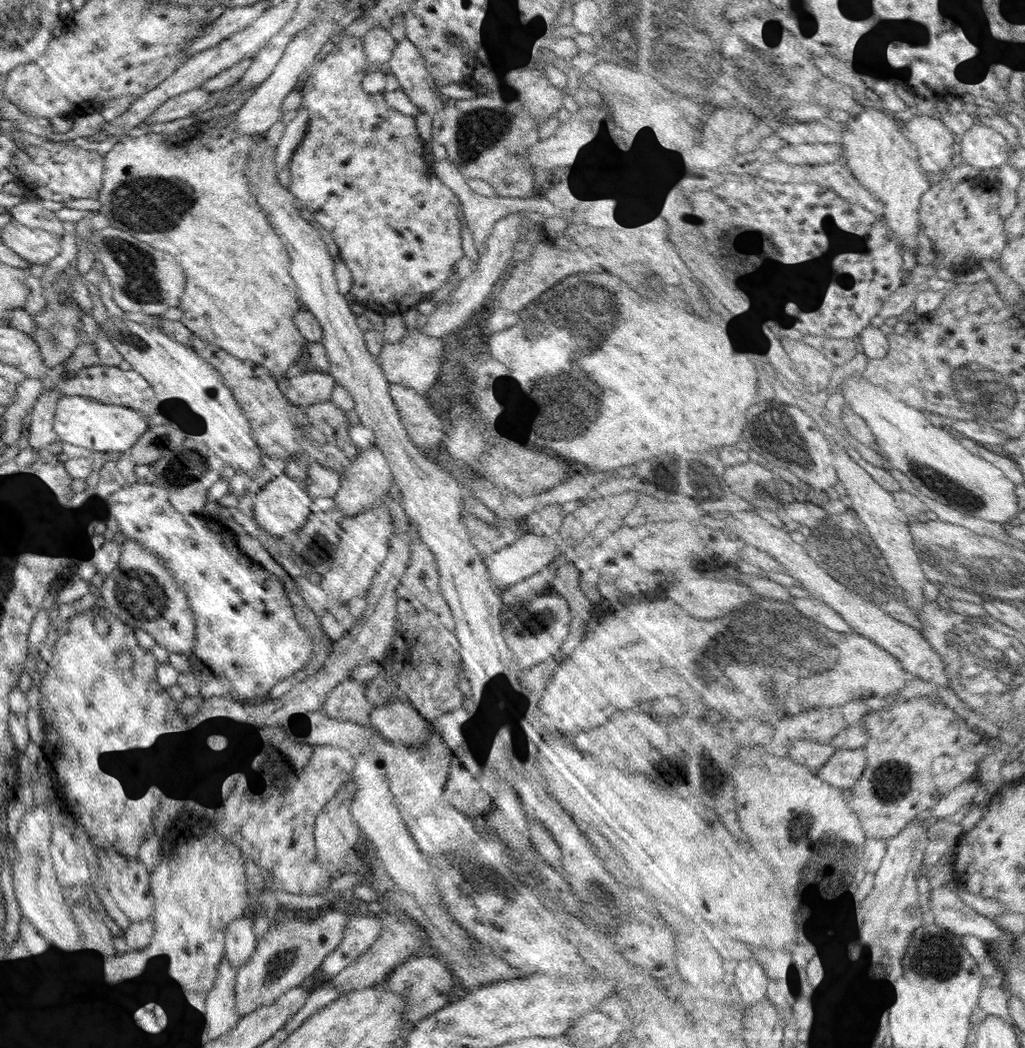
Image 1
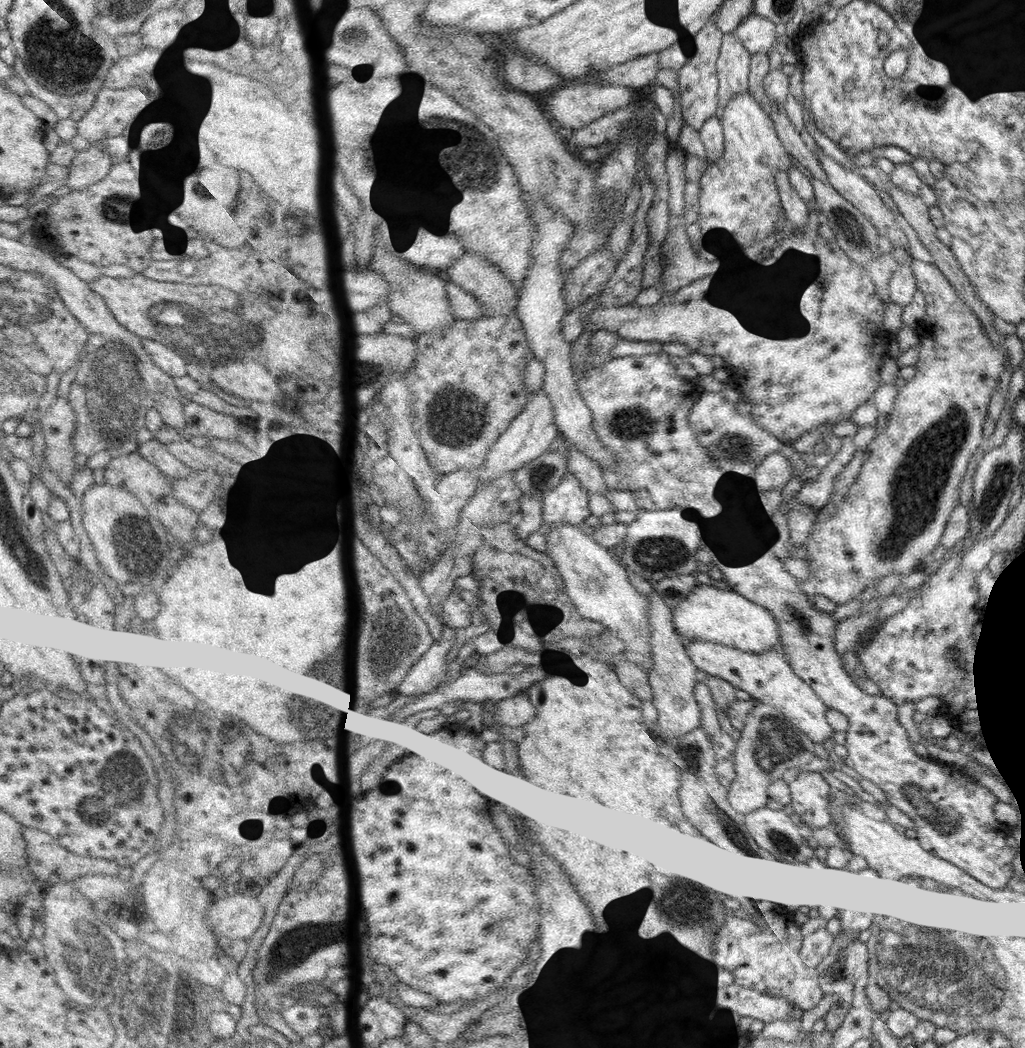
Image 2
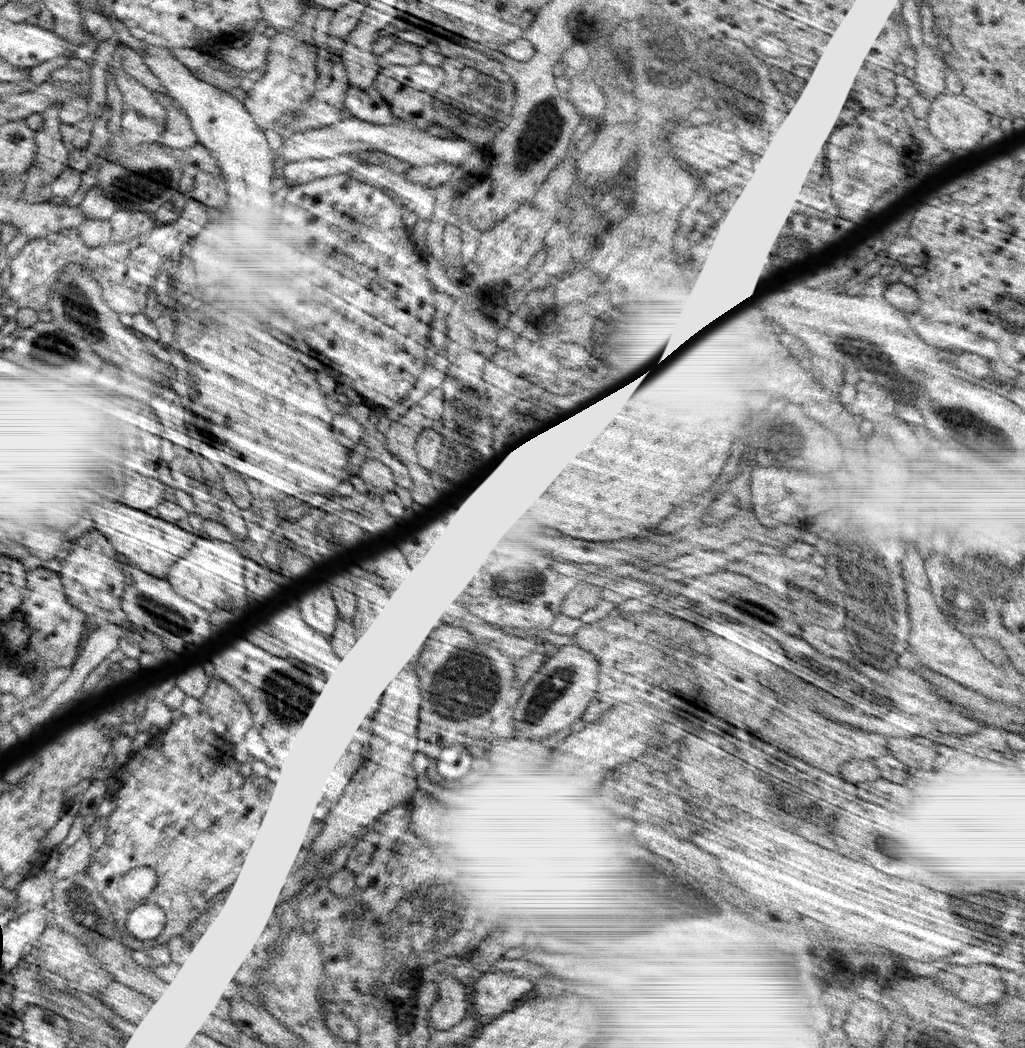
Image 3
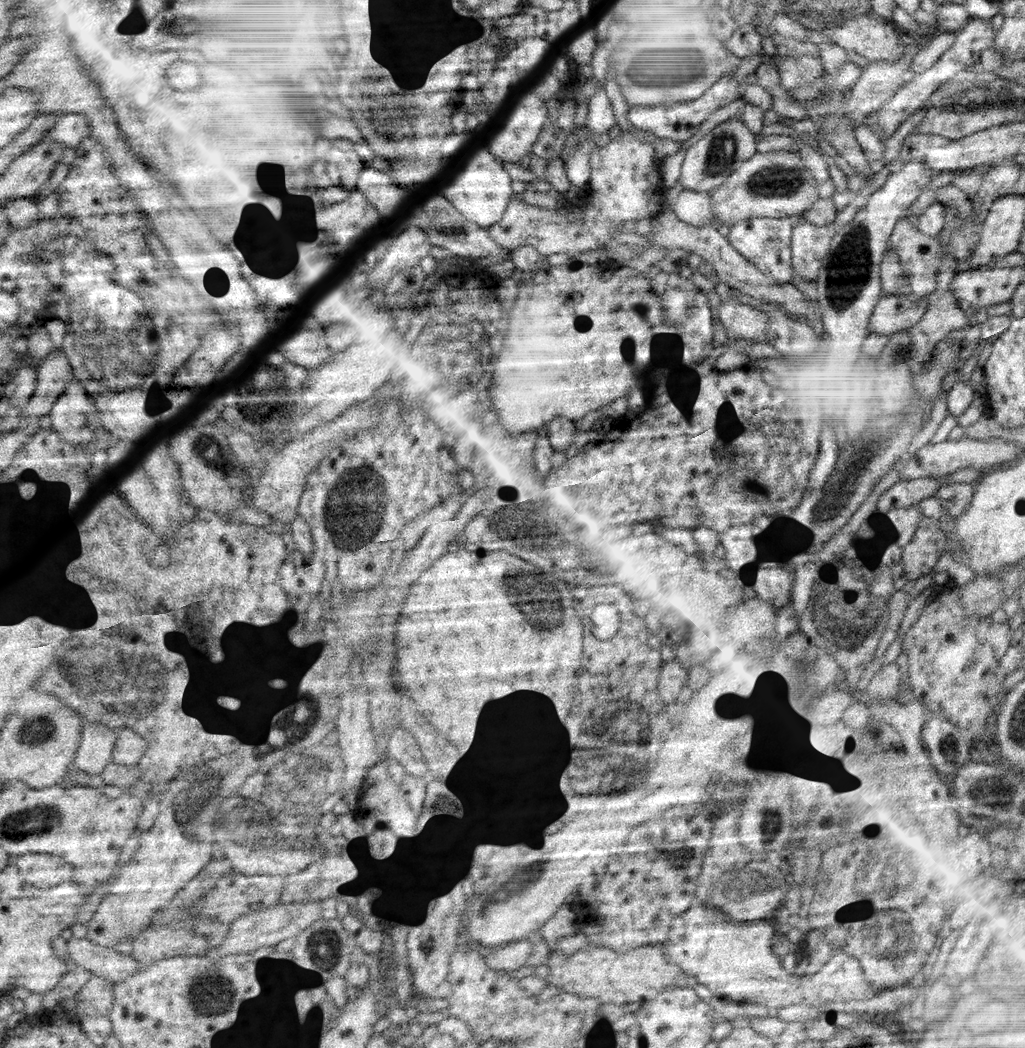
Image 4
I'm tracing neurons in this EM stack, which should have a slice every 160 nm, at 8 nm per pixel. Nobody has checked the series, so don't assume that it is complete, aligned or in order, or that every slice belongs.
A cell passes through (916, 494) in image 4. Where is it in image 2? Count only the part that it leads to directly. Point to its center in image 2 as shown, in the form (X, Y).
(378, 1019)

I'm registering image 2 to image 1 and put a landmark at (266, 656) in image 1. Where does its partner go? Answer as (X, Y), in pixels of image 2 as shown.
(615, 385)

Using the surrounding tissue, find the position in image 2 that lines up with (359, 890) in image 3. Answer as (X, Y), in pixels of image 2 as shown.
(653, 258)

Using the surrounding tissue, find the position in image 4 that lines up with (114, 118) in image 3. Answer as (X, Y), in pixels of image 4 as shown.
(913, 271)

